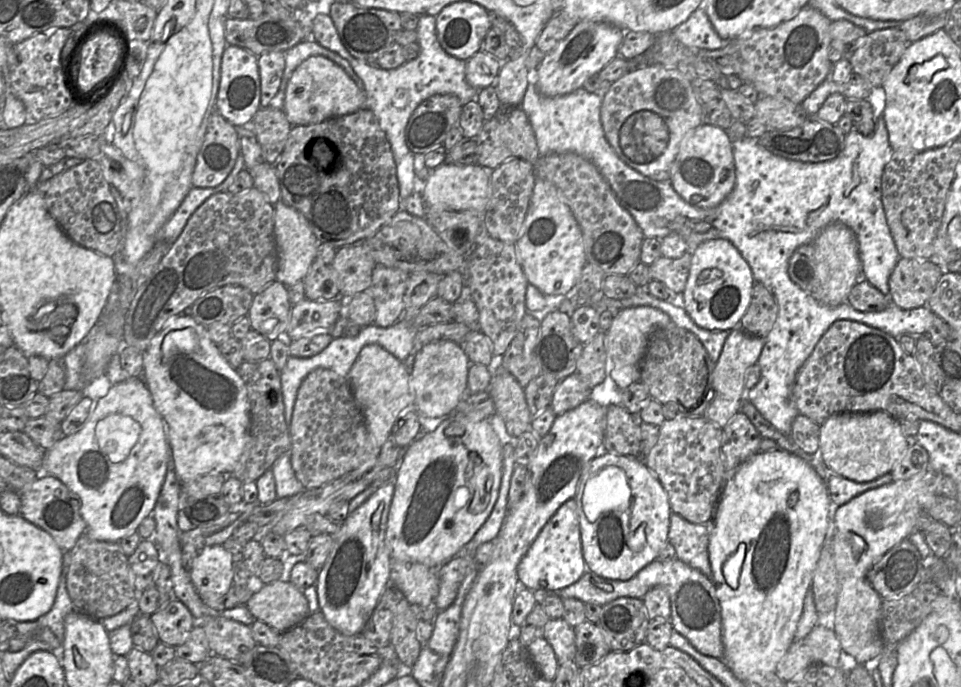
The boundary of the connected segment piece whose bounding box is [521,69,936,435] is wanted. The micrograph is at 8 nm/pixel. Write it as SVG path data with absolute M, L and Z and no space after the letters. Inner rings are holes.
M535 69L529 70L528 86L521 108L535 133L539 157L553 153L575 153L592 162L609 183L620 205L632 215L645 237L661 239L670 233L677 233L684 239L691 254L700 243L718 238L731 241L739 250L748 262L755 282L760 282L768 288L778 305L777 319L765 338L765 344L757 361L761 369L761 378L755 387L746 392L746 397L781 434L790 435L793 420L799 415L793 399L797 373L835 321L861 322L896 338L901 335L917 337L927 334L936 316L927 305L902 309L890 302L886 309L876 312L858 311L847 302L838 306L827 306L798 287L788 275L788 262L794 250L802 244L811 243L826 226L839 222L848 226L855 234L864 278L884 295L889 296L889 277L901 257L887 224L882 204L882 174L894 153L889 143L883 115L877 119L875 131L871 136L863 136L853 128L845 137L842 152L835 159L825 162L801 162L777 156L762 147L757 142L758 138L744 137L734 141L732 143L736 173L734 189L721 204L704 209L688 204L677 194L670 182L652 180L629 167L618 157L605 138L601 122L601 104L601 94L589 93L582 88L555 97L542 94L536 85Z

